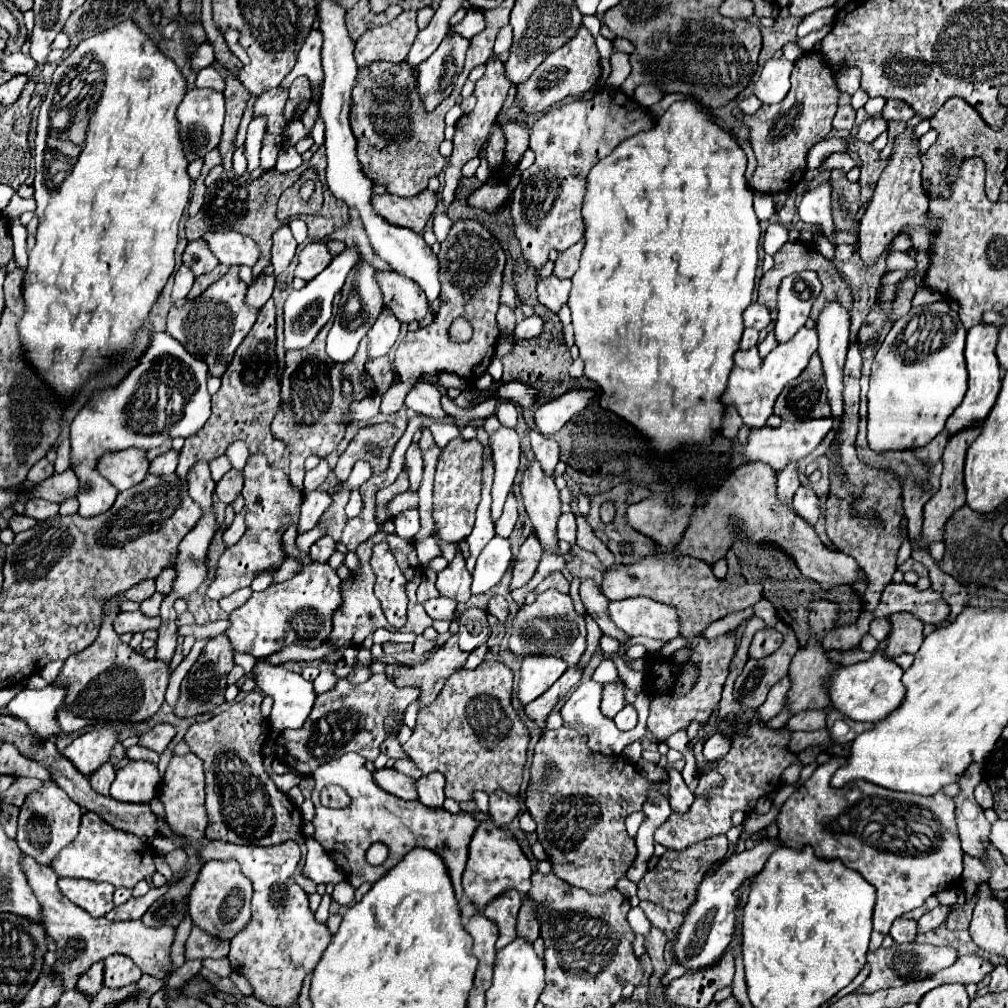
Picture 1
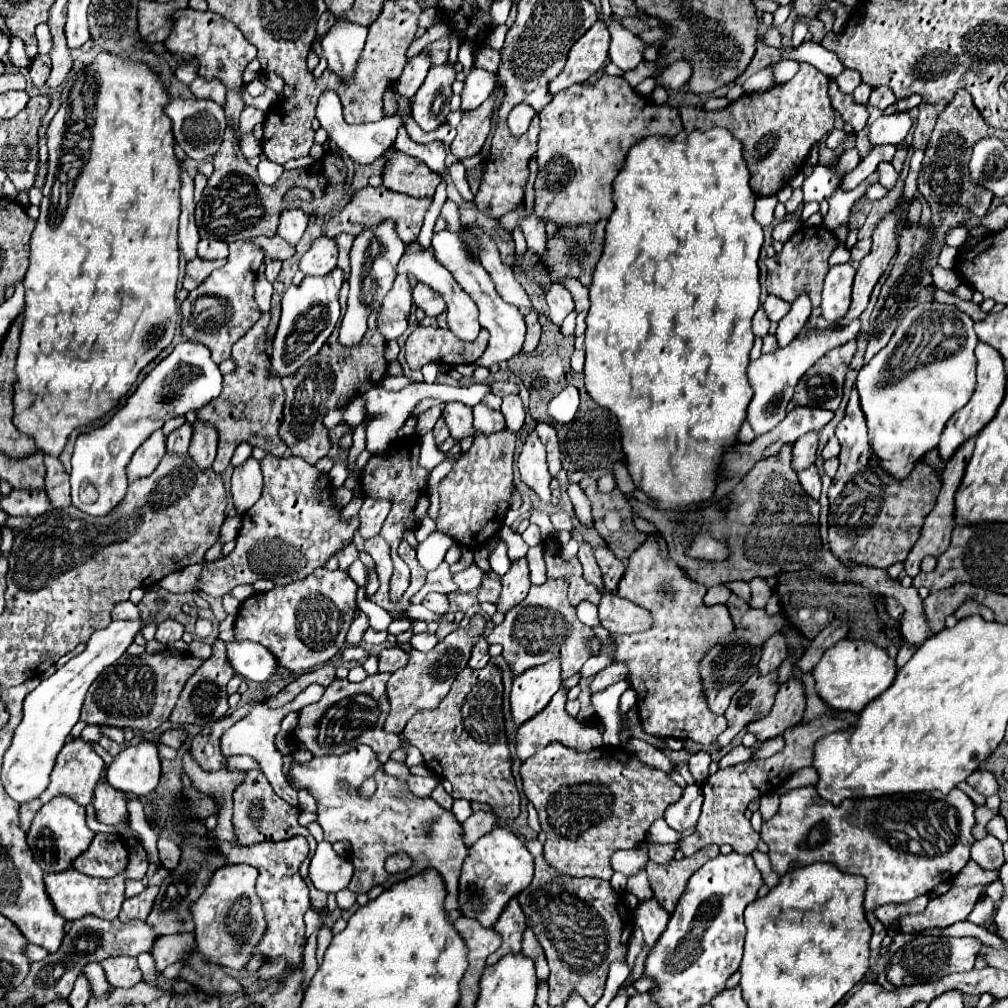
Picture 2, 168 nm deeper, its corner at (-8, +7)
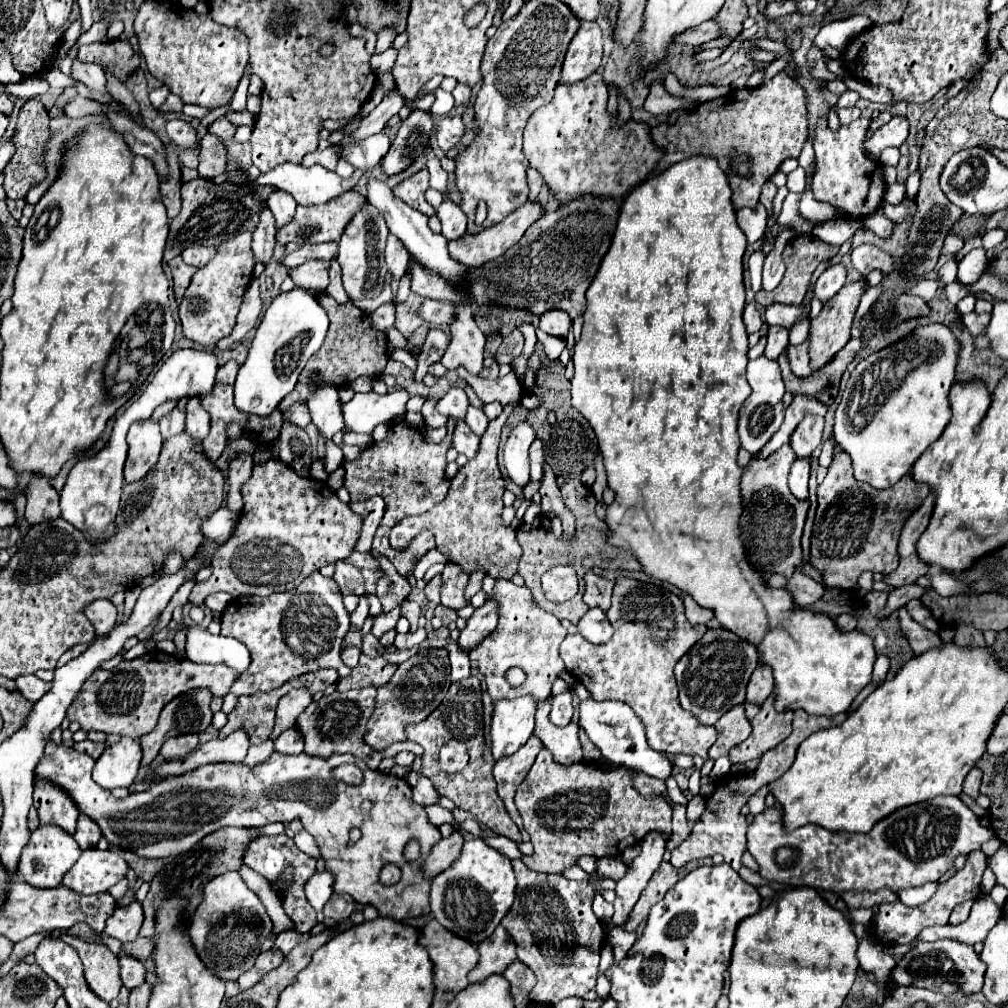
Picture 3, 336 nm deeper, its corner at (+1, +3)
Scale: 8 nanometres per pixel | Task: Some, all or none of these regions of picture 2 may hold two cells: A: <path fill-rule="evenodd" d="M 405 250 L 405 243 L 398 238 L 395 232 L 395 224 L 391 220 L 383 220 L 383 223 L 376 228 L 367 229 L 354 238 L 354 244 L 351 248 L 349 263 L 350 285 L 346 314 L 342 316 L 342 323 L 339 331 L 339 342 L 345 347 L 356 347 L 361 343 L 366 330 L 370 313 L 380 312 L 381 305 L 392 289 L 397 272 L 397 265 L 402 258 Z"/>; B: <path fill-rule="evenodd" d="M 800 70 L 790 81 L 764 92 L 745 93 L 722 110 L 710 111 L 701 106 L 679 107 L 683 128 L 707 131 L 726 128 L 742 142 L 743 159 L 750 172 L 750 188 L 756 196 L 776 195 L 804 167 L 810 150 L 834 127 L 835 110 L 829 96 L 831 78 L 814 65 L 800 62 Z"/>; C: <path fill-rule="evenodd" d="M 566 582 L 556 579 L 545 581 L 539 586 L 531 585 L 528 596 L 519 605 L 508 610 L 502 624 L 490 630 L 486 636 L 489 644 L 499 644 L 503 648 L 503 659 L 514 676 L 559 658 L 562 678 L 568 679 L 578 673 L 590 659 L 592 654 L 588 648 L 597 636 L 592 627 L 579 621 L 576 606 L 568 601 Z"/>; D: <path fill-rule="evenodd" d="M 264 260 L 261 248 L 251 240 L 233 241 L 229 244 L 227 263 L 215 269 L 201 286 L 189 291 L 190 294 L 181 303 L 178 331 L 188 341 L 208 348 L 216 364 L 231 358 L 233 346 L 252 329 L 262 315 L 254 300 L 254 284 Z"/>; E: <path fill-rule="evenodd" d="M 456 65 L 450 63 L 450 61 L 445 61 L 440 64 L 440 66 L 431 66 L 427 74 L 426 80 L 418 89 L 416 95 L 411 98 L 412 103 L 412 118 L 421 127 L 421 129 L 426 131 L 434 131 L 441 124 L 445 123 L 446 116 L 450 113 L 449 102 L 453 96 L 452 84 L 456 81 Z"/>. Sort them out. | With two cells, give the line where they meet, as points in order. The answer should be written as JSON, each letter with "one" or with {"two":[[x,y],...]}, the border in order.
{"A":"one","B":"one","C":"one","D":"one","E":"one"}

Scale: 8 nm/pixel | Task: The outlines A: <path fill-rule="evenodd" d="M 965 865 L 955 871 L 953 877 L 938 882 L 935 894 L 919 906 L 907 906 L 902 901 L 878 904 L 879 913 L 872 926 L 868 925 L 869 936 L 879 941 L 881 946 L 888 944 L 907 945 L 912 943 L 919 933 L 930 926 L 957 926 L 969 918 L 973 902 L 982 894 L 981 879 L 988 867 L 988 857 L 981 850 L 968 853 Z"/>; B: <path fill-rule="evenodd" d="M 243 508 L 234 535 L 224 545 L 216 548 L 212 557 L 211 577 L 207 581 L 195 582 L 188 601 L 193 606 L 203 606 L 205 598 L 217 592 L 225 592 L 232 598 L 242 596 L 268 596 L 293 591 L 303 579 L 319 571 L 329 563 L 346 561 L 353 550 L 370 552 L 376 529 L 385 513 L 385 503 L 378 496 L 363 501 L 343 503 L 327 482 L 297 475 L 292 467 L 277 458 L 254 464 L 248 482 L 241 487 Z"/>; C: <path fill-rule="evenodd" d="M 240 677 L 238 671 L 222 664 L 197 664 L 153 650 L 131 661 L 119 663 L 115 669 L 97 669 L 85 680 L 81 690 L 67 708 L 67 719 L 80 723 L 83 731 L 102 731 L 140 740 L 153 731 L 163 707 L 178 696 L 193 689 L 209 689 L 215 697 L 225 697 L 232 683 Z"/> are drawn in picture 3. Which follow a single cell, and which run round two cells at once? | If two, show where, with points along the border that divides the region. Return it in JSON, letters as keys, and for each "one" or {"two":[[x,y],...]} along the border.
{"A":{"two":[[973,900],[969,899],[959,902],[950,911],[947,921],[949,924]]},"B":{"two":[[348,503],[348,506],[361,517],[361,530],[357,536],[355,549]]},"C":"one"}

